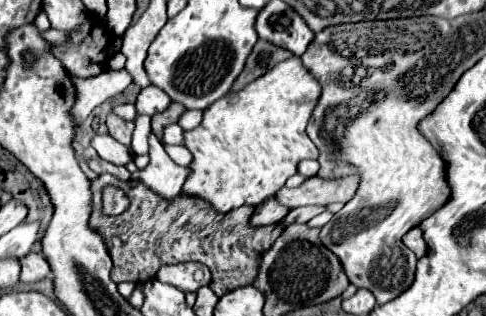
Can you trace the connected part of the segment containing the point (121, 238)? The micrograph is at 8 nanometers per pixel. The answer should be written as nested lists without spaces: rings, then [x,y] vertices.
[[[101,174],[91,180],[93,200],[99,202],[101,188],[113,184],[125,190],[129,198],[129,208],[117,216],[103,216],[97,206],[91,212],[89,226],[105,238],[109,256],[113,260],[111,280],[113,282],[147,282],[153,280],[157,270],[167,264],[183,262],[201,262],[211,270],[211,290],[217,296],[231,292],[235,288],[247,286],[257,276],[257,262],[265,250],[271,248],[275,238],[283,232],[283,224],[253,228],[249,218],[253,214],[253,206],[241,206],[239,210],[231,210],[231,214],[215,212],[209,202],[193,196],[177,196],[173,202],[159,198],[153,190],[149,190],[139,180],[123,182],[111,174]]]

